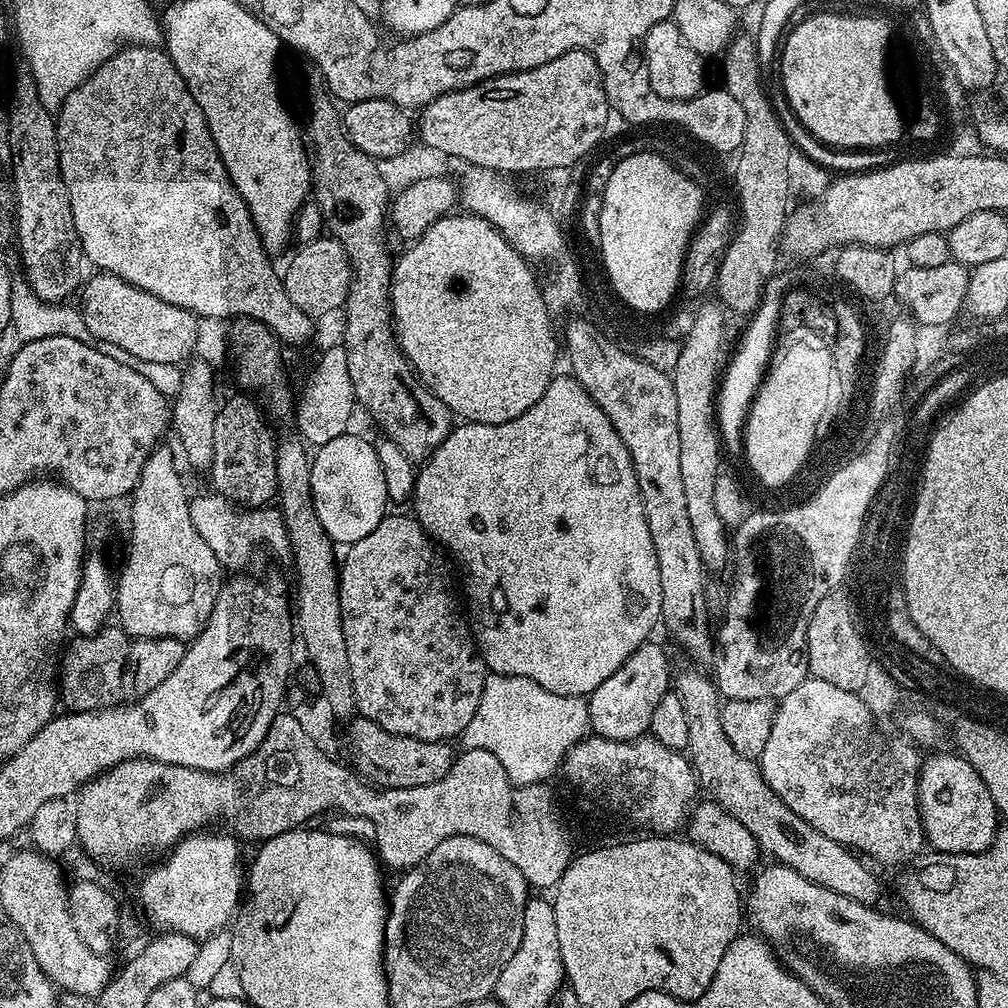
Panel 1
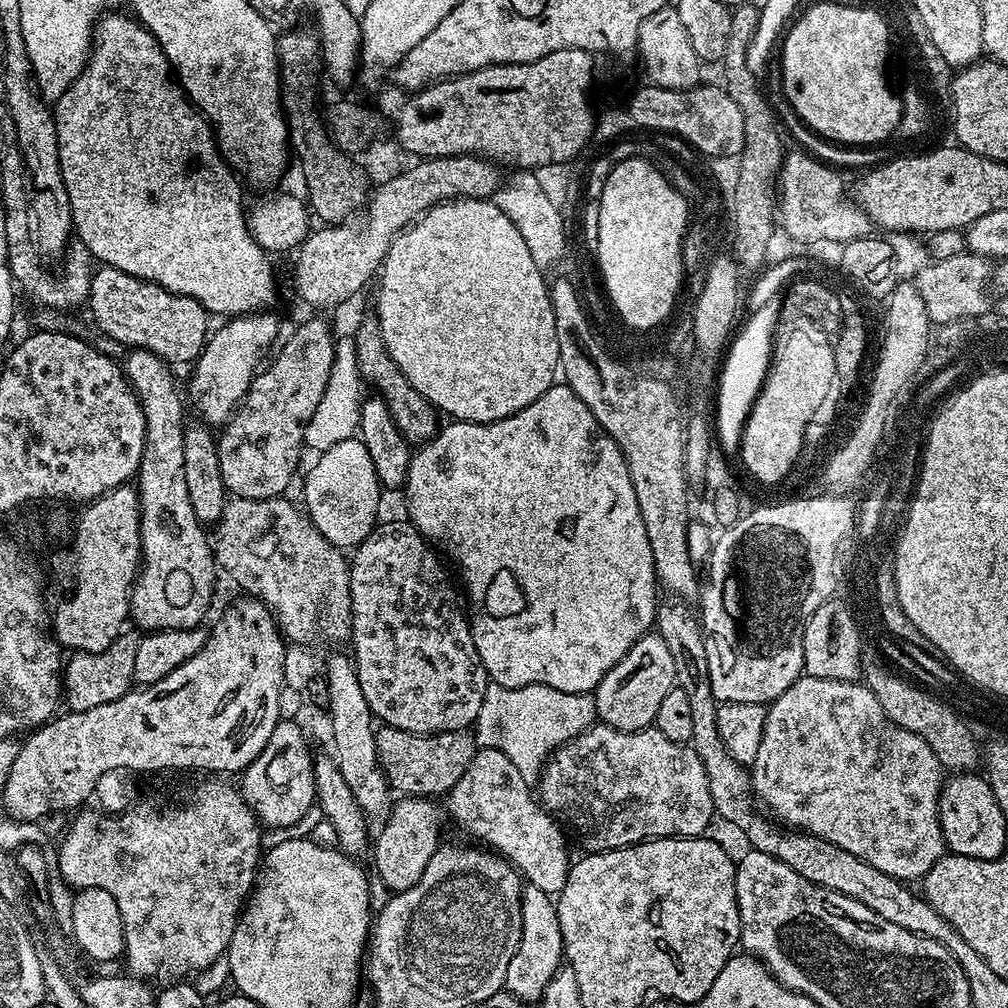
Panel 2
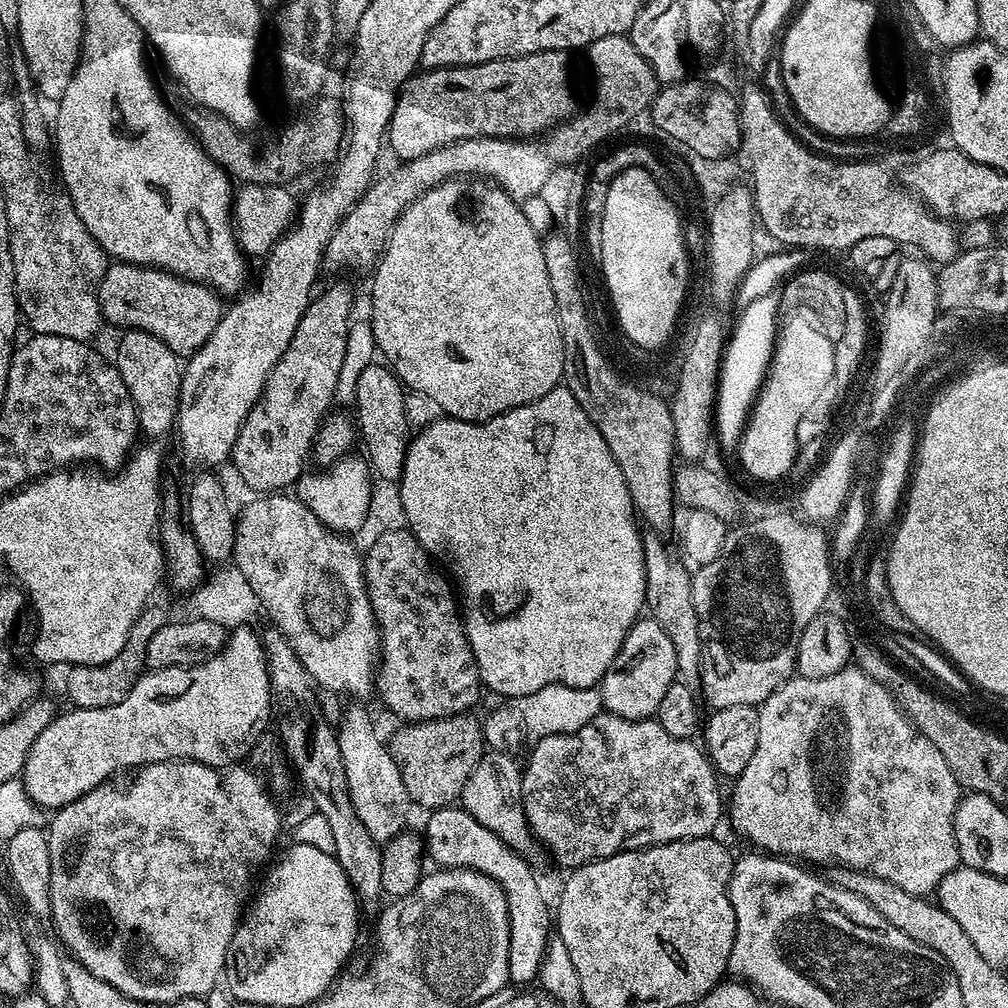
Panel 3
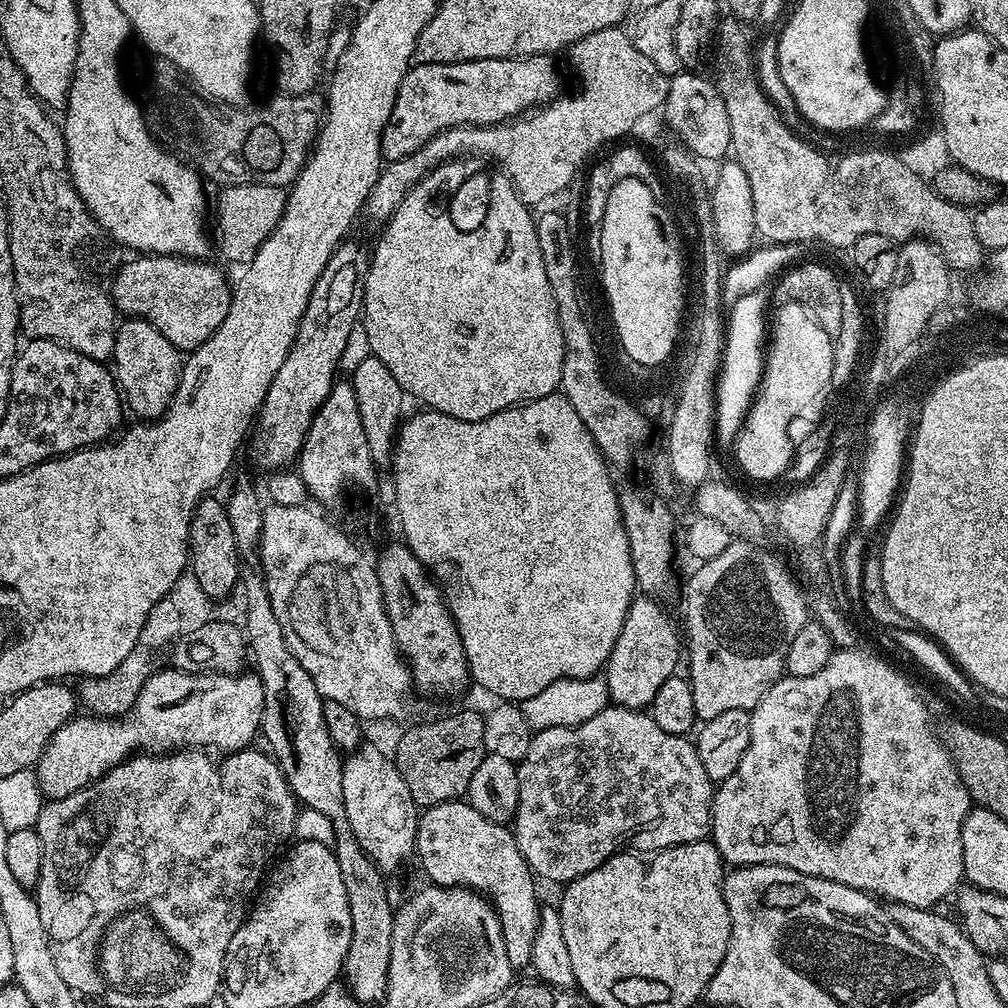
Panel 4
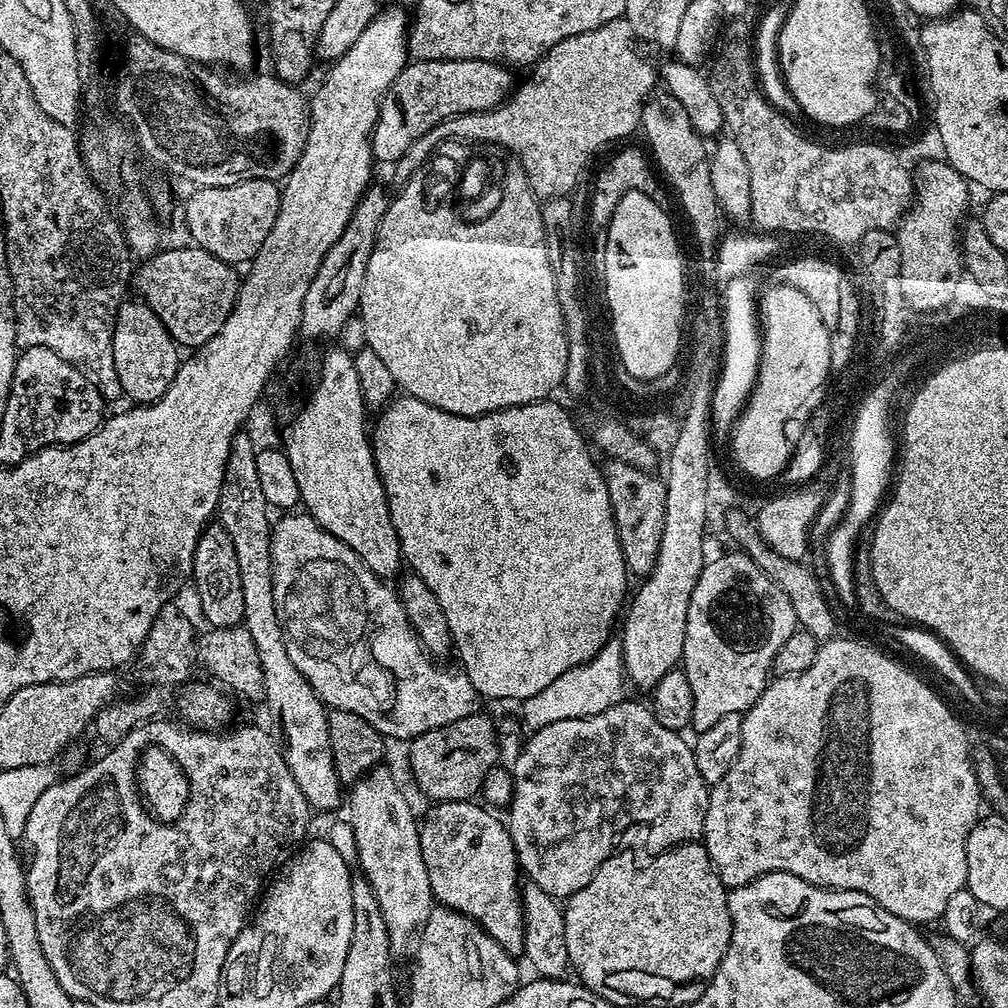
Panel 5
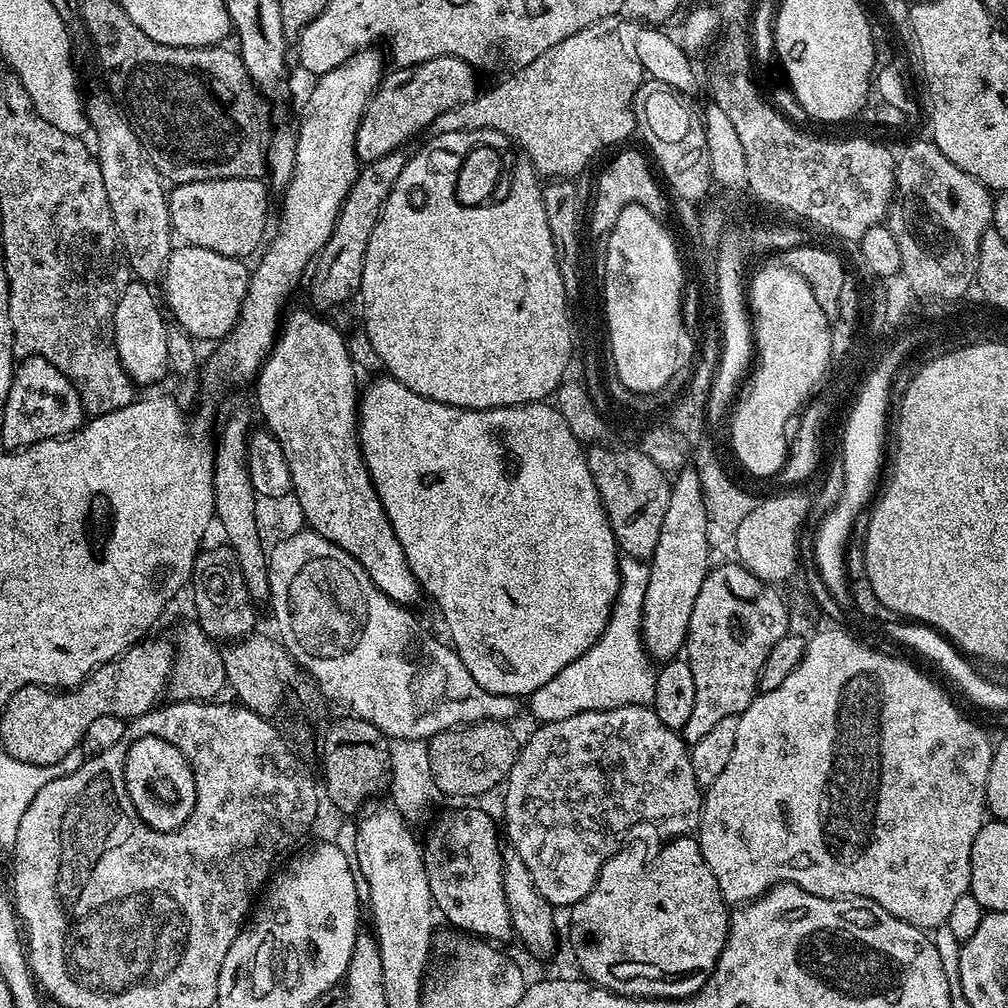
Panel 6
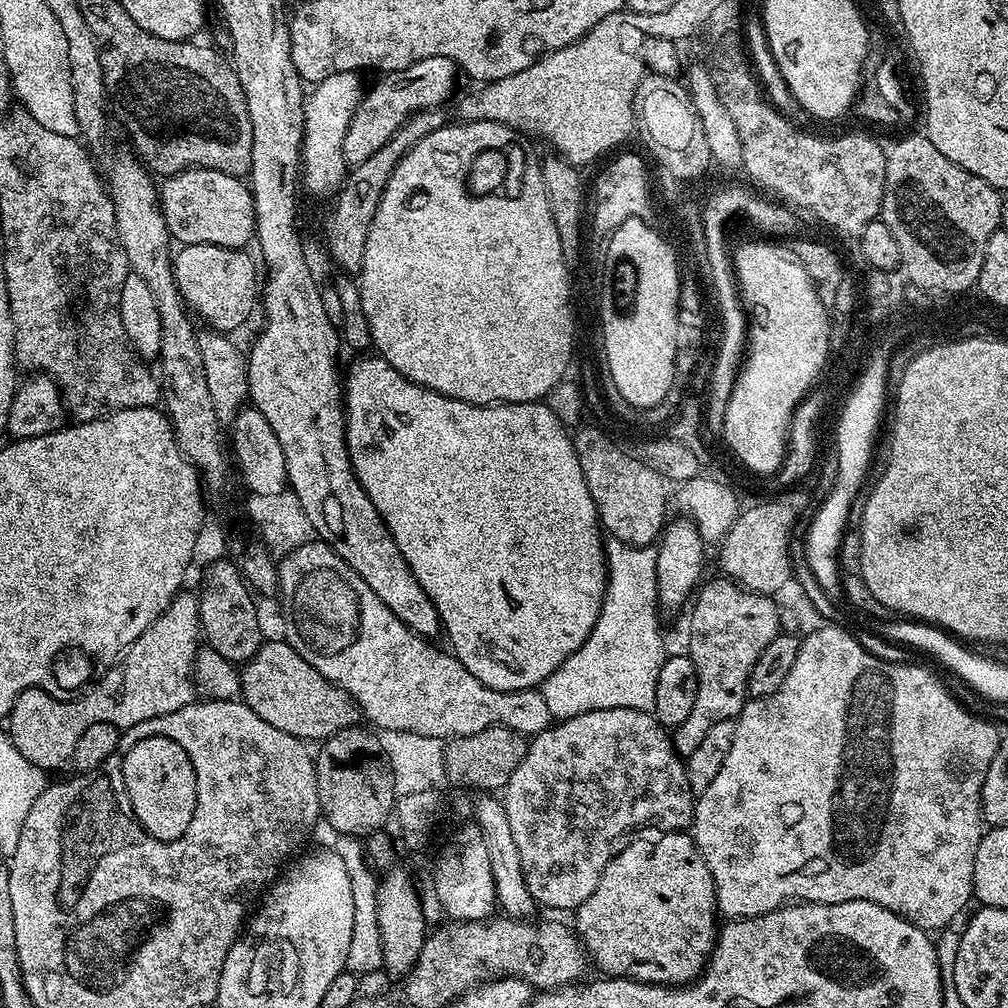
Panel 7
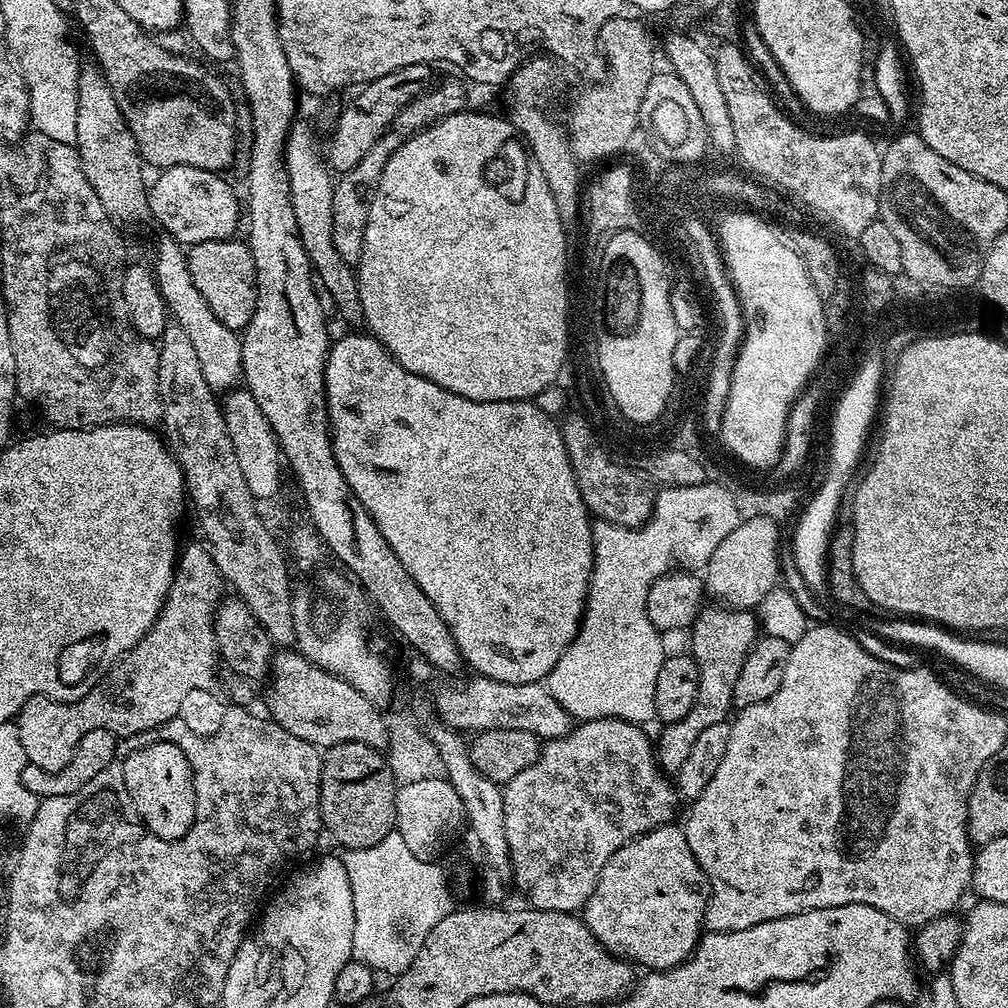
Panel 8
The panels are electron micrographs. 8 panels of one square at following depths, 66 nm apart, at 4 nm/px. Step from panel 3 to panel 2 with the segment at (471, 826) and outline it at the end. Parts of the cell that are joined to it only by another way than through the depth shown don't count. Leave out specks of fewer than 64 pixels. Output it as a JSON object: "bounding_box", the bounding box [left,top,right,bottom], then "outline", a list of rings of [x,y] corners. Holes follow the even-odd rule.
{"bounding_box":[504,884,565,1002],"outline":[[[528,884],[520,893],[520,901],[522,938],[518,942],[518,950],[514,950],[514,958],[510,958],[504,988],[520,1000],[536,1002],[543,996],[546,982],[550,982],[550,978],[554,978],[556,971],[565,963],[562,926],[558,922],[556,900],[549,893],[538,890],[538,886]]]}

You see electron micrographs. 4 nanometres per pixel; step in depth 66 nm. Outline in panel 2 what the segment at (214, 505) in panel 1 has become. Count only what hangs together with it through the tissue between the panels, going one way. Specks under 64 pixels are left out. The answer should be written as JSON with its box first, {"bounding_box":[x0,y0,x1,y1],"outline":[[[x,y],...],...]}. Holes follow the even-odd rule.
{"bounding_box":[214,496,352,646],"outline":[[[241,496],[229,499],[214,525],[216,563],[223,575],[225,572],[244,591],[241,593],[262,601],[272,611],[281,633],[293,645],[312,646],[315,640],[347,641],[352,635],[349,561],[315,528],[307,511],[297,508],[288,498],[278,496],[269,500],[247,500]]]}

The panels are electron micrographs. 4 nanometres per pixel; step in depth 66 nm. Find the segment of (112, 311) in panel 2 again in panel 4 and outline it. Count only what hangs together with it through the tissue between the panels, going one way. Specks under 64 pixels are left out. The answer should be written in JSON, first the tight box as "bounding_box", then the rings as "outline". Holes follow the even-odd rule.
{"bounding_box":[110,254,233,354],"outline":[[[140,254],[136,260],[128,260],[119,265],[116,275],[112,277],[110,295],[117,313],[128,318],[150,322],[182,354],[191,354],[196,351],[202,342],[206,342],[222,326],[222,318],[226,318],[226,310],[230,310],[233,285],[228,284],[224,272],[220,268],[211,268],[208,262],[197,262],[179,256],[153,256]]]}

